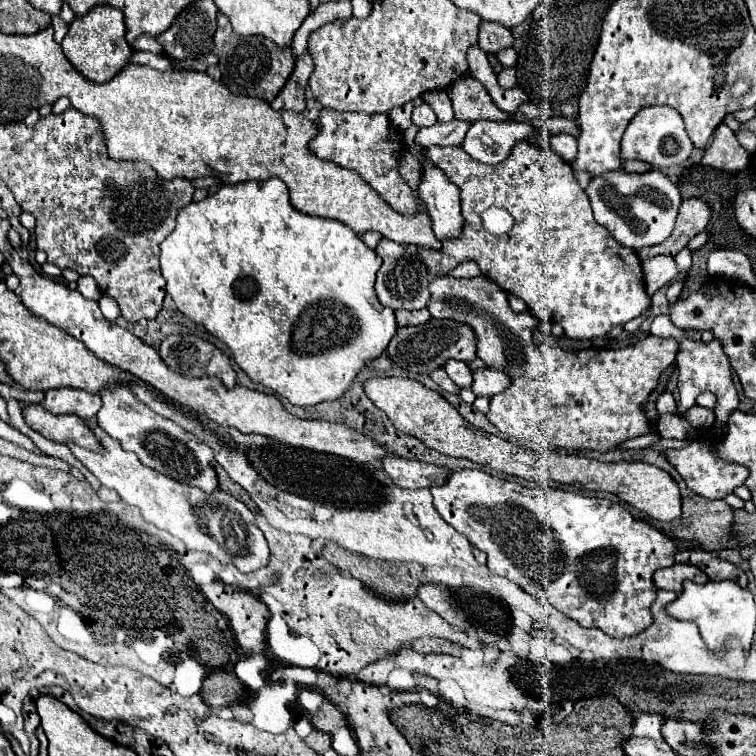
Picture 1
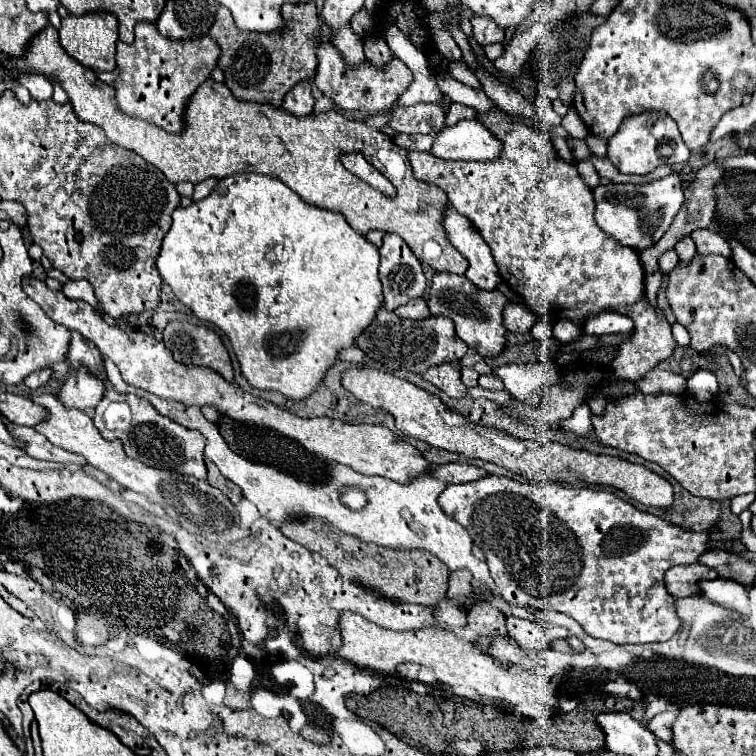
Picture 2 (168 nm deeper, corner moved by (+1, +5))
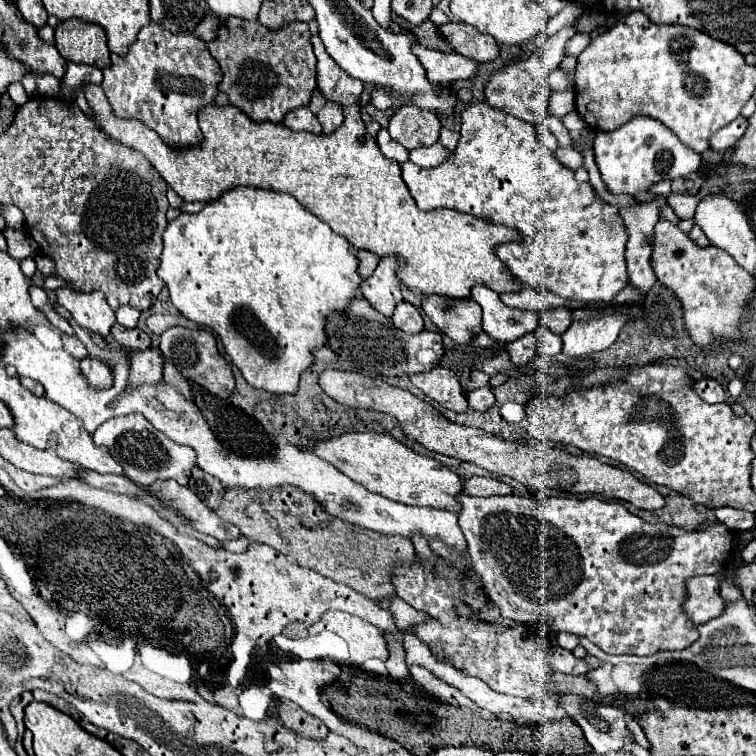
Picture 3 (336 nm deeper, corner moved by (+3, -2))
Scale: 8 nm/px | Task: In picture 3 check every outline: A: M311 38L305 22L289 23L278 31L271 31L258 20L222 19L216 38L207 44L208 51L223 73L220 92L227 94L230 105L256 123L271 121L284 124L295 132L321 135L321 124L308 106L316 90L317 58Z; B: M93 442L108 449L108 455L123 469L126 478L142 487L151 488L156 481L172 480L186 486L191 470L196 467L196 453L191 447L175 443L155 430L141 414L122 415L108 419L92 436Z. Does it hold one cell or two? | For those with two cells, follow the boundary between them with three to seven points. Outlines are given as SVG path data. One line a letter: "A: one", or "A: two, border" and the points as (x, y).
A: two, border (308, 106), (298, 106), (291, 110), (283, 118), (283, 123)
B: one

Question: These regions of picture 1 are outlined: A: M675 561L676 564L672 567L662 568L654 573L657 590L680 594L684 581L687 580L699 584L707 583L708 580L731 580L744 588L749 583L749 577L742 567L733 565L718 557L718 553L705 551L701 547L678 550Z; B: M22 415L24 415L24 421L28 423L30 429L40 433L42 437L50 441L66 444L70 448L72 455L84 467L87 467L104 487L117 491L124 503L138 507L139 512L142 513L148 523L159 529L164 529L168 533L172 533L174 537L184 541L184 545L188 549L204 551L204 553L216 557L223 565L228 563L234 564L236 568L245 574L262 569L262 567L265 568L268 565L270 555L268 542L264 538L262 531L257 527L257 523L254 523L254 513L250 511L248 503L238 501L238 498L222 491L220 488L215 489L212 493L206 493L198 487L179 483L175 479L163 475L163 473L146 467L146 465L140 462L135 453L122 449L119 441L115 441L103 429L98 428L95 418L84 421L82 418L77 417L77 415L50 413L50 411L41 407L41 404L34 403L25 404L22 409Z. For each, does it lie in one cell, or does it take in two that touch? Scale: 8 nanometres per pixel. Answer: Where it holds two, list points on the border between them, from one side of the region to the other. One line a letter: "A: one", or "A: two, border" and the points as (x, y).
A: two, border (676, 564), (678, 562), (694, 564), (709, 579)
B: two, border (84, 421), (101, 448), (95, 451), (80, 446), (73, 441), (65, 443)

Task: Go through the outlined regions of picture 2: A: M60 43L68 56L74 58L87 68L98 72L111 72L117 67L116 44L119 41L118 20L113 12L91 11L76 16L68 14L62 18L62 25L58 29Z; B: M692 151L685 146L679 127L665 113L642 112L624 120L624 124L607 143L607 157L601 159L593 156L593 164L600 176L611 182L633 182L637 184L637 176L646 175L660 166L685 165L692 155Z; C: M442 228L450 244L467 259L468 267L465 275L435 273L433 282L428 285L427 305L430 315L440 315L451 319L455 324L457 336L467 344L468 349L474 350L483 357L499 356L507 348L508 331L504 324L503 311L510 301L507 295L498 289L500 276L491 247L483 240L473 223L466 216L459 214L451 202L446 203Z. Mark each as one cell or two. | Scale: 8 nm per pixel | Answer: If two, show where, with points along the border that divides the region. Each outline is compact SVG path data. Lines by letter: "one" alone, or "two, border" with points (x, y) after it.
A: one
B: two, border (606, 159), (623, 173), (640, 174)
C: two, border (463, 275), (466, 275), (483, 289), (497, 287)

